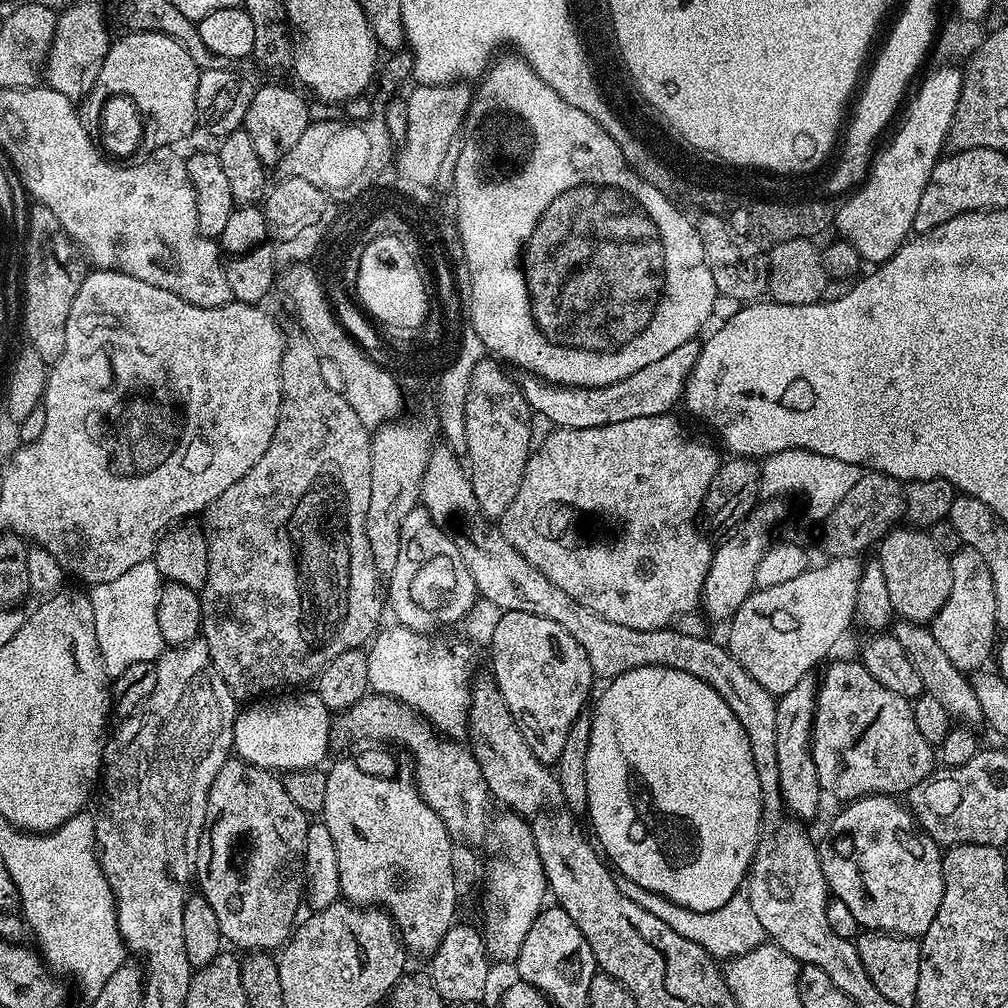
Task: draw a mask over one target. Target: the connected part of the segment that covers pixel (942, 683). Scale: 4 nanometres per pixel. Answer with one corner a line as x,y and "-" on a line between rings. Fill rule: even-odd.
899,619
893,623
890,634
901,643
902,650
906,653
906,658
914,666
914,670
921,679
924,692
936,698
945,707
946,711
954,718
957,718
963,725
976,726
983,721
981,706
978,703
977,695
972,686
971,679
958,670
942,651
942,646
938,645
938,640
934,638
931,629
924,624
910,622

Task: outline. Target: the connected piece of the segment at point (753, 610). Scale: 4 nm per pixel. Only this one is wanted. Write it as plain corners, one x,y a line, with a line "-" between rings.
853,554
851,556
834,556
827,561
829,564
824,564
820,569
809,570
798,574
798,578
794,578
794,582
785,582
779,586
770,586
769,588
756,588
746,598
746,602
742,602
742,606
732,615
728,628
728,640
726,639
726,647
728,653
739,662
742,670
746,670
746,674
750,674
750,678
754,678
754,682
758,682
758,686
762,686
767,690
771,696
779,698
786,694
788,690
793,689
794,684
799,682
801,678
809,675
818,664
823,665
829,659
828,651
843,638
848,632
848,627
854,624
854,617
856,615
855,599
858,591
859,576
863,572
864,565
859,555

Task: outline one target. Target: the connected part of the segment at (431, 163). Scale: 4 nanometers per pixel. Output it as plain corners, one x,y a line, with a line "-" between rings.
455,83
446,84
416,84
413,92
408,96
408,109
404,112
404,145
400,148
400,157
394,160
394,165
402,171
404,177
411,181
424,183
437,175
436,170
441,167
441,156
450,156
453,151
452,139
456,131
461,131
464,116
470,109
473,93
467,92
467,87
457,86

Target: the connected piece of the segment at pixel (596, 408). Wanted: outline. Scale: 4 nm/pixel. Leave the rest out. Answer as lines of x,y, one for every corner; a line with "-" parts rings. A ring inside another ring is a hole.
687,340
682,342
682,346
670,350
670,354
662,354
662,358
642,366
642,370
634,370
634,374
626,374
618,382
610,382
606,386
575,388
552,384
531,374
521,375
524,377
519,377
518,383
537,417
545,416
556,428
590,430
590,426
610,426
630,418
650,418
671,413
672,407
681,403
684,385
694,370
694,362
698,362
699,353
700,344
696,340

